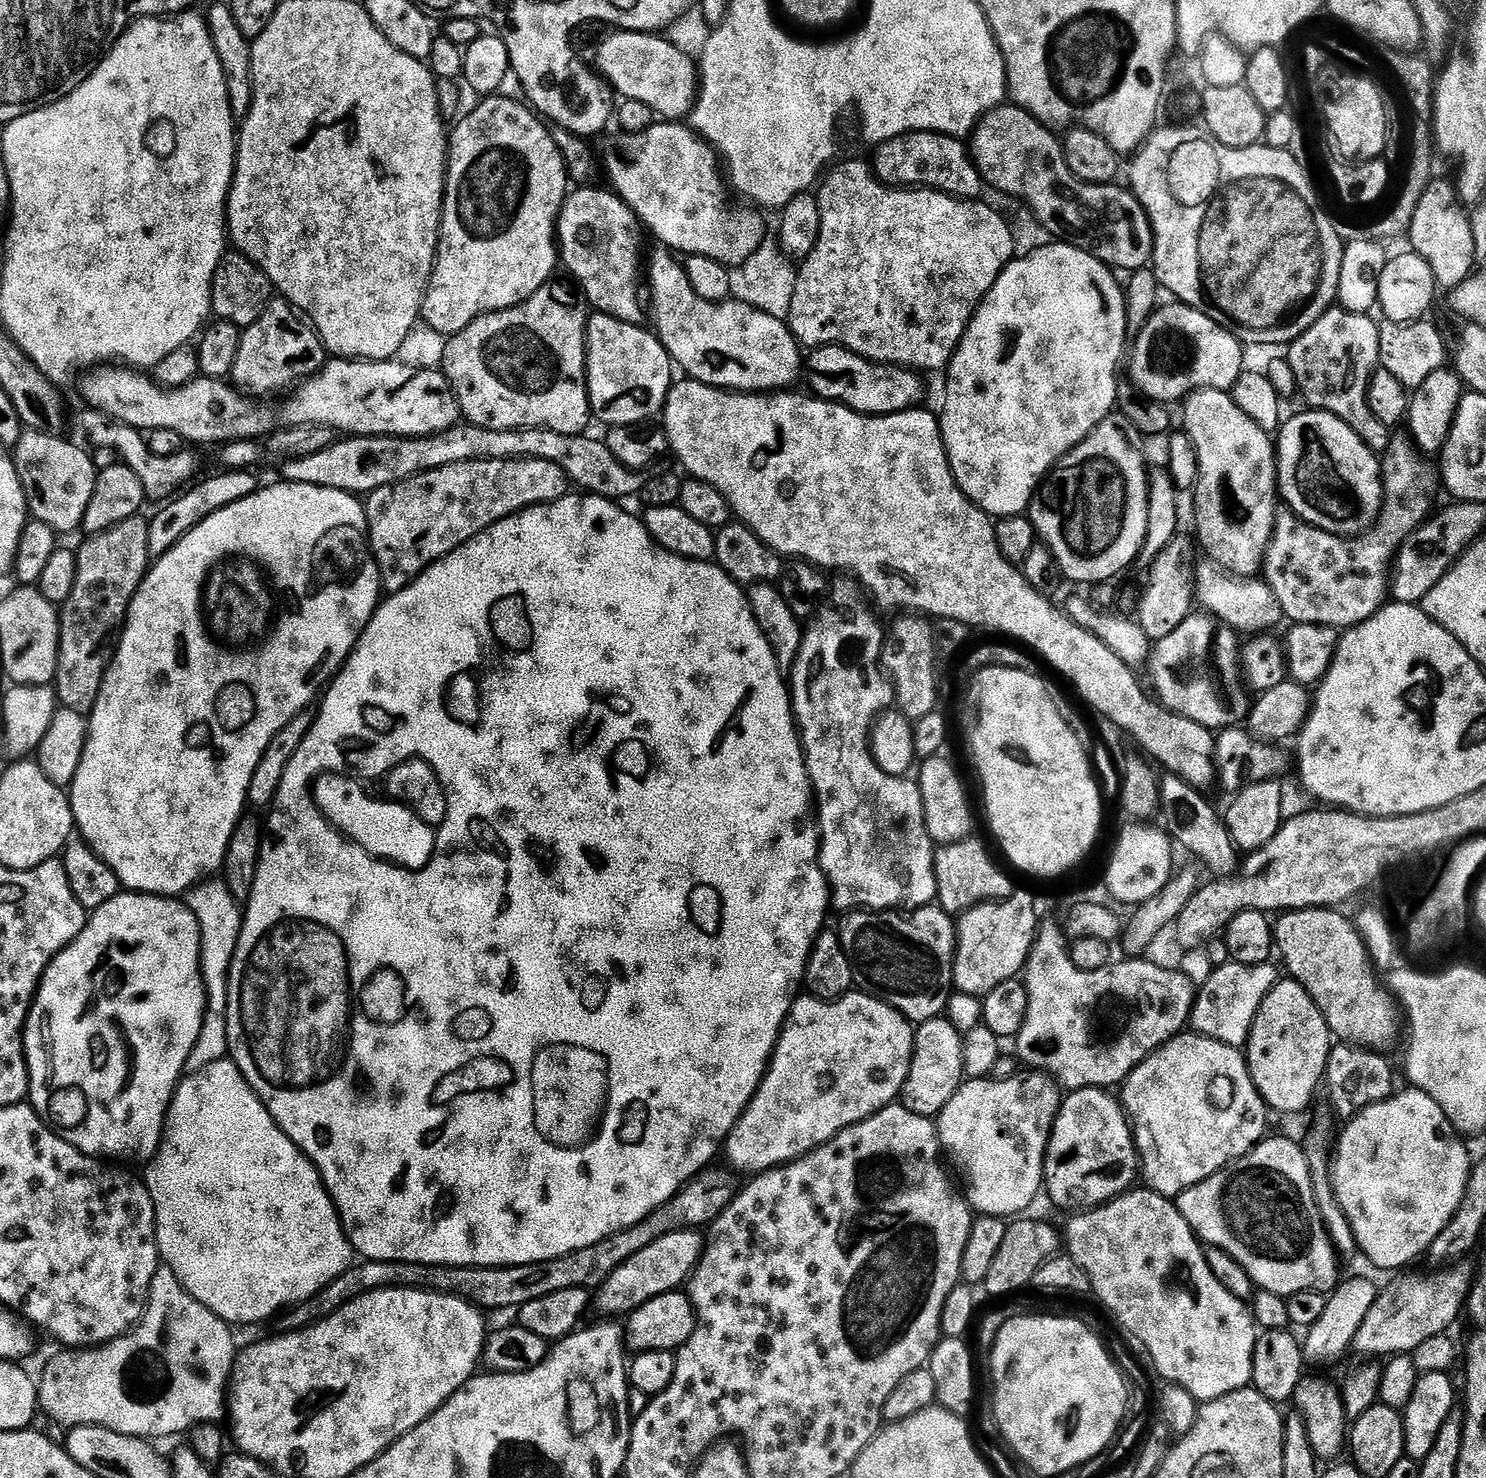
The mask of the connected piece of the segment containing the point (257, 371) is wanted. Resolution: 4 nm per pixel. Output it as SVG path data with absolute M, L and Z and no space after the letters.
M272 298L256 321L241 331L230 380L241 393L253 397L264 396L267 392L280 392L288 387L291 389L297 382L316 375L325 363L326 353L320 337L287 300Z

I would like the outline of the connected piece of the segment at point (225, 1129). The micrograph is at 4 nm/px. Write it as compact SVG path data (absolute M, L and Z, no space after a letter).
M225 1058L206 1066L197 1072L187 1073L177 1083L176 1093L172 1096L172 1104L164 1121L164 1136L155 1156L147 1161L148 1168L142 1176L142 1183L148 1188L150 1198L154 1202L156 1215L156 1248L160 1251L160 1259L170 1270L174 1270L174 1278L189 1292L195 1300L202 1302L218 1318L225 1320L230 1326L236 1324L256 1324L259 1320L268 1320L281 1310L294 1304L300 1304L320 1291L334 1278L338 1278L353 1263L354 1249L344 1234L340 1224L340 1216L336 1213L336 1203L324 1189L318 1170L311 1160L303 1155L296 1143L276 1125L276 1119L268 1113L268 1107L257 1096L256 1091L244 1081L244 1075L230 1058Z

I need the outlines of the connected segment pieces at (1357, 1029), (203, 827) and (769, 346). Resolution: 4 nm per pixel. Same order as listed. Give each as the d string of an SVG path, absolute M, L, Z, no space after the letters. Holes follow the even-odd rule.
M1298 908L1285 911L1281 915L1284 917L1277 922L1276 929L1273 932L1271 929L1270 940L1272 936L1277 953L1288 952L1288 960L1296 960L1296 956L1304 960L1304 952L1312 952L1312 956L1316 956L1316 964L1324 964L1324 976L1308 976L1308 972L1300 972L1300 985L1304 987L1306 994L1310 994L1310 998L1314 998L1318 1010L1322 1010L1333 1037L1341 1038L1346 1042L1359 1042L1365 1046L1381 1046L1380 1044L1384 1043L1392 1032L1390 1008L1392 1000L1381 985L1381 989L1376 985L1375 971L1369 970L1365 976L1344 976L1344 960L1348 960L1348 956L1360 956L1364 944L1355 932L1353 921L1351 919L1348 921L1338 912L1341 911L1332 908Z
M279 483L269 488L257 487L254 494L210 514L195 524L173 548L169 548L149 567L128 606L119 633L120 645L116 648L116 657L105 667L104 680L87 713L84 749L80 752L78 770L70 785L72 819L78 829L79 839L91 848L97 858L106 862L106 866L114 870L127 891L143 892L145 896L176 898L197 884L215 877L225 867L231 836L245 813L248 786L258 762L264 757L264 751L293 718L307 709L304 707L312 699L317 699L316 687L320 680L316 677L316 671L324 667L325 677L331 678L344 667L345 660L355 648L369 618L381 603L380 573L376 571L376 562L366 543L365 505L361 501L359 504L356 501L359 499L351 492L309 484ZM208 530L218 532L218 540L222 542L218 550L214 550L214 544L204 544L202 536ZM239 620L244 620L244 625L235 628ZM216 640L236 640L240 652L231 652Z
M663 246L657 249L648 268L648 284L652 287L651 327L671 356L673 365L679 371L681 368L685 377L733 392L767 392L795 385L792 383L796 375L799 377L802 372L802 348L784 320L743 304L740 300L704 300L696 296L684 274L683 263L669 249Z

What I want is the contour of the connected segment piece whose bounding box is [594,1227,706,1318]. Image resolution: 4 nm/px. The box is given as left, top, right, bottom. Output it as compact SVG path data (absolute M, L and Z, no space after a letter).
M679 1228L676 1232L659 1236L653 1244L638 1250L638 1254L603 1277L604 1285L601 1286L600 1293L594 1296L594 1304L609 1317L620 1318L616 1316L630 1314L658 1294L677 1291L691 1277L692 1270L699 1264L706 1247L705 1237L698 1233L700 1232L696 1228Z

